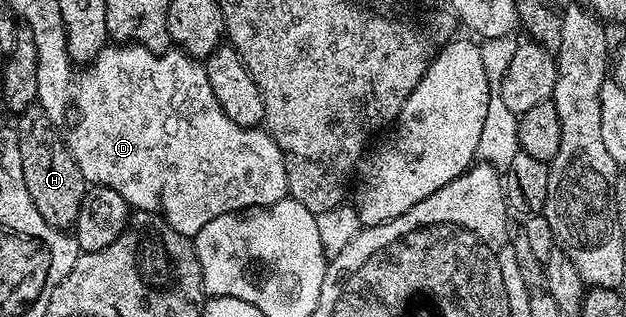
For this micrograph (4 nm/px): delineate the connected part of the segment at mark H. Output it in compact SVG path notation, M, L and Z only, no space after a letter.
M32 106L21 112L17 119L20 157L28 194L40 211L40 217L44 217L48 225L59 229L73 228L88 190L87 181L80 173L80 165L74 160L64 135L54 128L57 127L55 120L45 109Z

